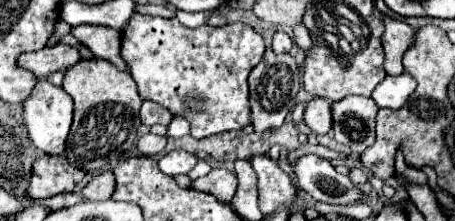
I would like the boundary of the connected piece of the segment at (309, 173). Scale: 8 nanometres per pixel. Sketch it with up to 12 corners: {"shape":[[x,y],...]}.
{"shape":[[329,160],[293,162],[297,188],[313,200],[349,204],[361,198],[349,176]]}

